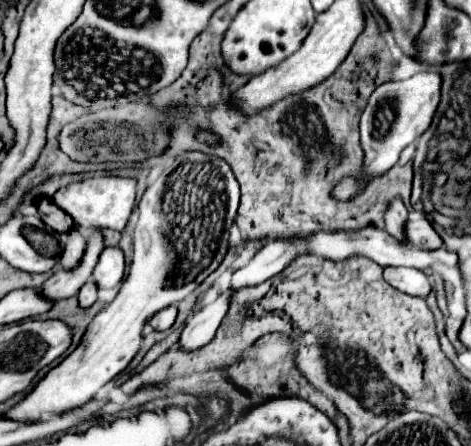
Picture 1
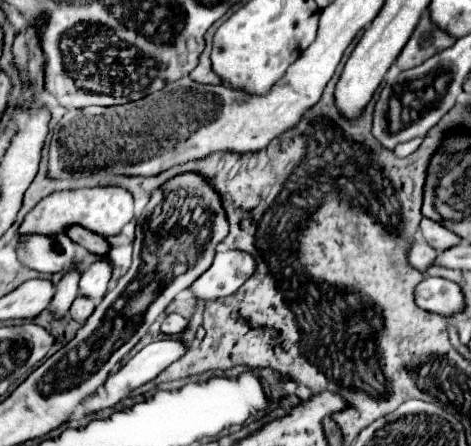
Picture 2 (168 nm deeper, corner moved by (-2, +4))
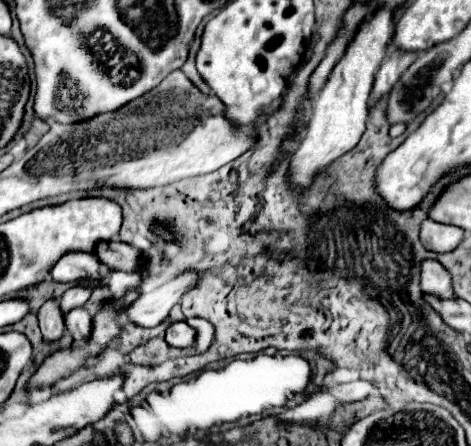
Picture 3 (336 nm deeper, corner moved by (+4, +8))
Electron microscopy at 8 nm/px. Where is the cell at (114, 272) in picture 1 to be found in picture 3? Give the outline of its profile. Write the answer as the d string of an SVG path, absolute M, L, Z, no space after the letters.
M72 286L64 292L64 296L60 298L60 308L62 312L70 312L72 308L78 308L78 306L84 306L84 302L90 298L92 294L92 288L88 286Z

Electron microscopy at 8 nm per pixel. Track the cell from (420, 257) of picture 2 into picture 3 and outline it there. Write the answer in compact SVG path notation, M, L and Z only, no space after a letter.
M432 258L422 260L422 270L420 270L420 286L424 292L436 294L440 298L452 298L452 286L450 286L450 274L448 270Z

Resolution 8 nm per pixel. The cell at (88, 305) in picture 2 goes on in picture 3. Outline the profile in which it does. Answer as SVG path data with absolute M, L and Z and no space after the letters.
M84 306L74 308L72 312L64 314L64 320L66 320L66 328L74 334L74 342L84 342L90 336L92 316Z

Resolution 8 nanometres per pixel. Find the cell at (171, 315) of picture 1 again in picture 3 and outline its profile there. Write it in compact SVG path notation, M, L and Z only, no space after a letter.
M172 322L166 330L166 342L176 348L186 348L194 344L194 330L186 322Z

